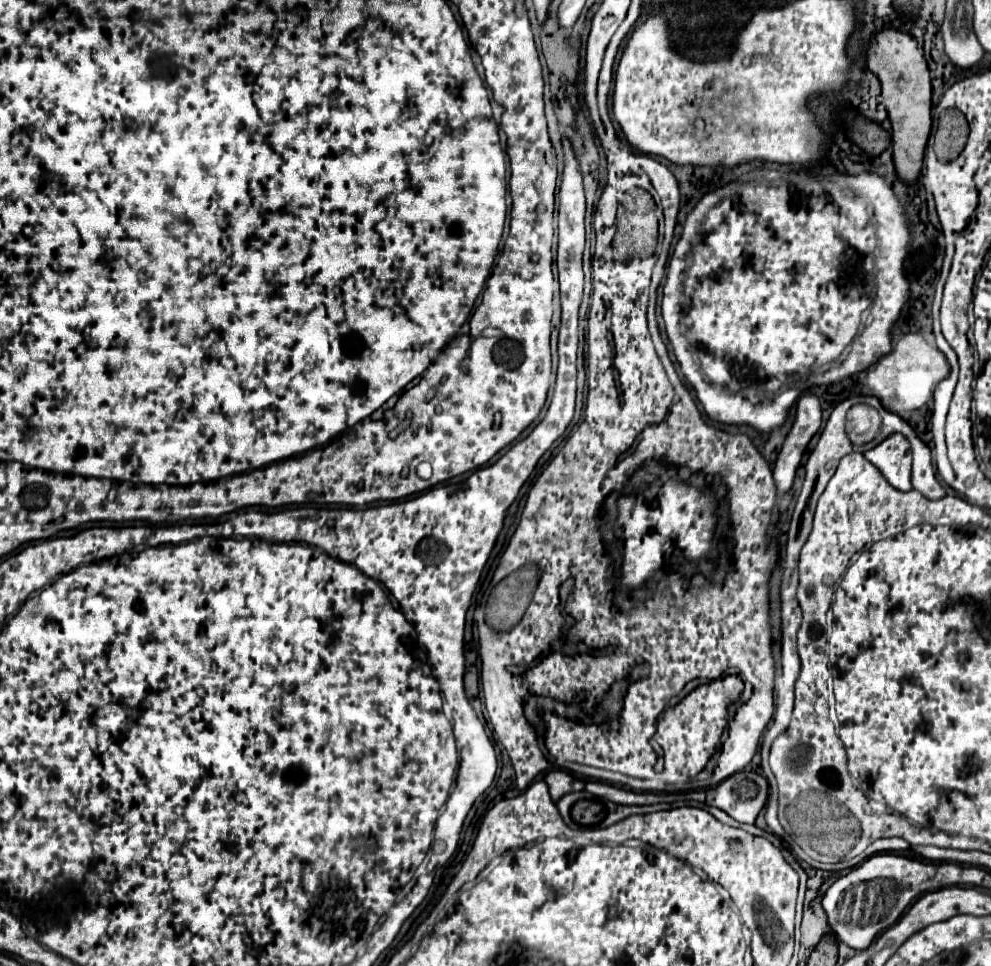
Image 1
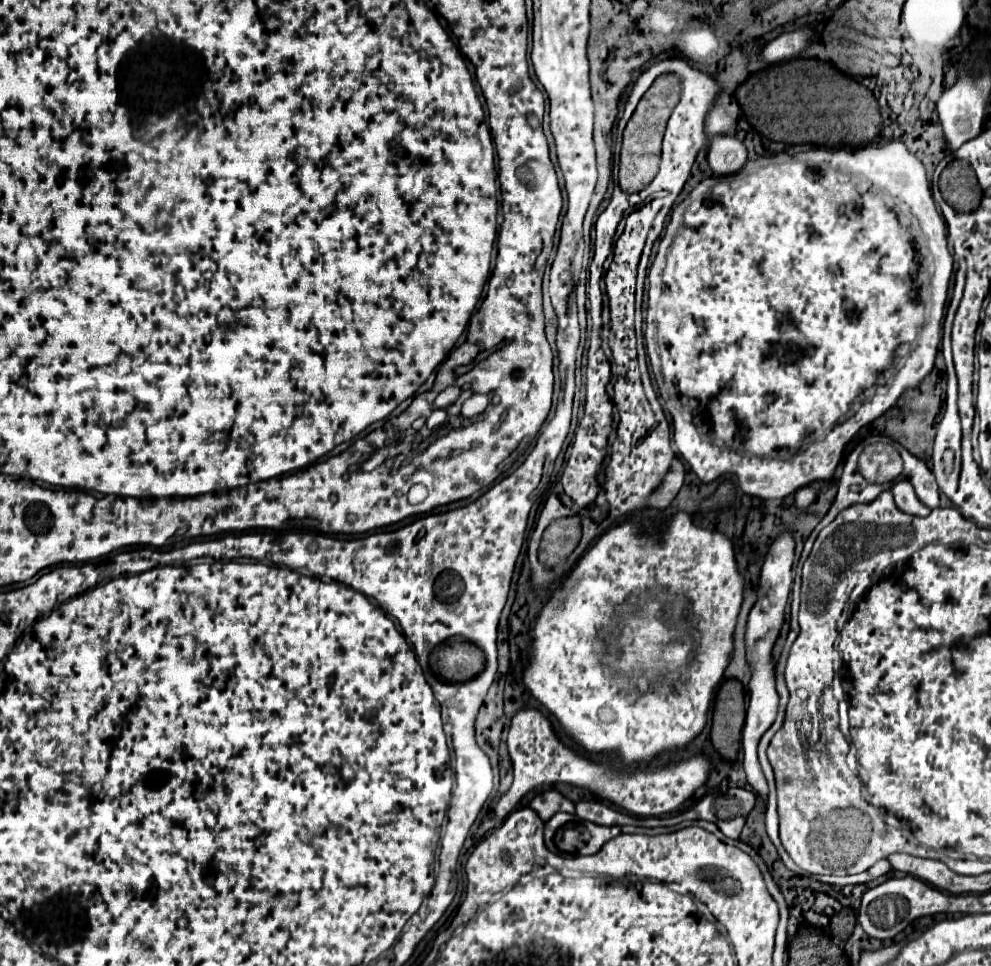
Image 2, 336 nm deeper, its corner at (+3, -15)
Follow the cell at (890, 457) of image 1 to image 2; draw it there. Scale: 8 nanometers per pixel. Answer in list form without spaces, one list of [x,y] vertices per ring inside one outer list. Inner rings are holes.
[[[906,479],[892,483],[890,491],[892,491],[894,501],[900,511],[904,511],[908,515],[920,515],[920,517],[926,517],[930,513],[930,509],[916,499],[916,493],[912,491],[912,483],[908,483]]]

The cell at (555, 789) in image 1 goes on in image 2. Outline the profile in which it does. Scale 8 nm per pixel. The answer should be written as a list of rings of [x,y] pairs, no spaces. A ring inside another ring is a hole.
[[[548,789],[548,791],[538,793],[538,795],[532,799],[530,807],[540,815],[542,821],[548,821],[552,815],[556,815],[556,813],[560,813],[560,811],[574,813],[574,807],[576,807],[576,805],[574,805],[568,797],[564,797],[562,793],[558,793],[556,789]]]

